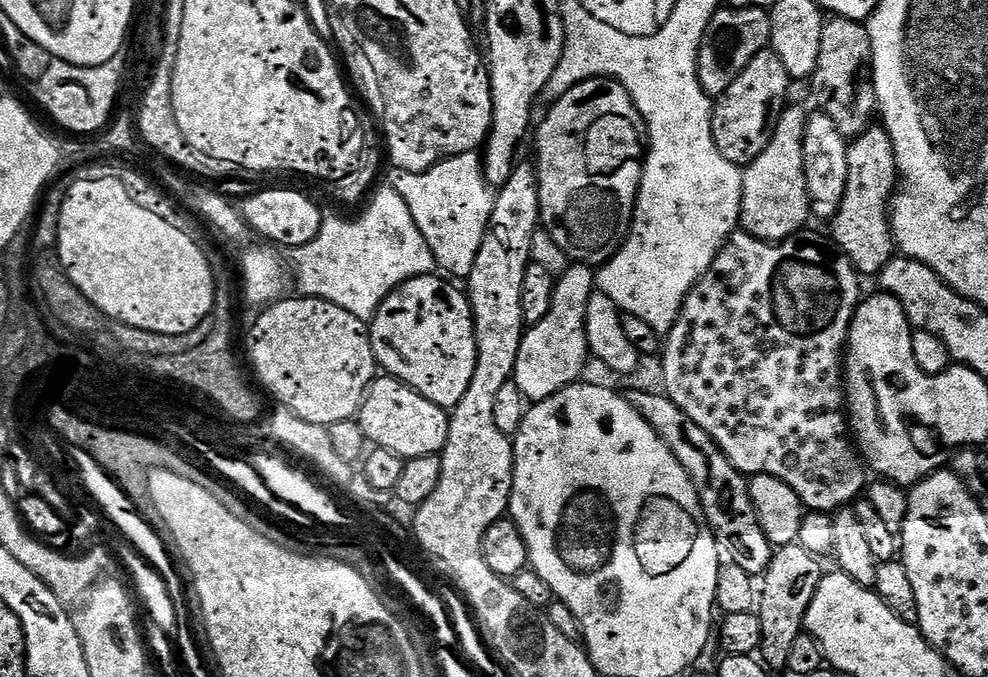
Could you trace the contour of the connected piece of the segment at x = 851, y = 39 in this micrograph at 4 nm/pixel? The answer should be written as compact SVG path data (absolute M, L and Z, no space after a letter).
M829 15L822 30L822 47L818 50L818 66L810 77L812 92L819 107L828 116L873 116L878 112L876 91L872 81L872 47L867 23L845 16Z

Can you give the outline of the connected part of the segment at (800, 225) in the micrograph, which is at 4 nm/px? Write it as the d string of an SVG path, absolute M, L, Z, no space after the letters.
M765 154L754 158L743 169L742 210L740 224L743 231L754 238L771 244L789 240L797 232L805 231L808 215L812 212L813 193L806 186L806 158L798 154L792 156L772 156Z

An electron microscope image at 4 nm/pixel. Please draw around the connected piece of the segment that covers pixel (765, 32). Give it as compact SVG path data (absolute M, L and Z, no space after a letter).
M721 6L710 18L702 46L698 50L698 78L706 95L719 98L734 86L734 78L750 66L750 58L772 42L770 12L767 8L733 8Z

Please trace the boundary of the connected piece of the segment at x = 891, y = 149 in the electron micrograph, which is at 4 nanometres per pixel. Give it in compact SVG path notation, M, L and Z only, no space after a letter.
M884 126L868 128L848 146L848 181L832 220L831 239L848 255L857 273L875 277L894 256L890 205L898 188L896 150Z

